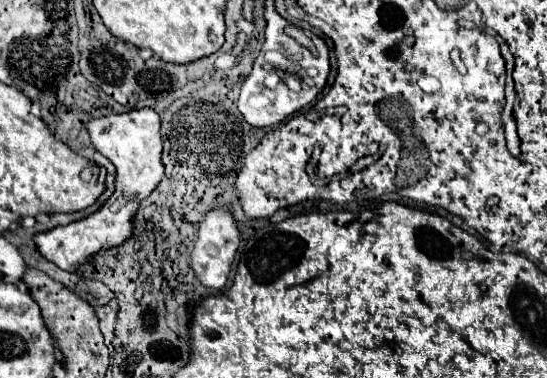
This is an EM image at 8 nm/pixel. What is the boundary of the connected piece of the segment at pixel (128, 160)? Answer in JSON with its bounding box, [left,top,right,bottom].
[33,107,163,273]

